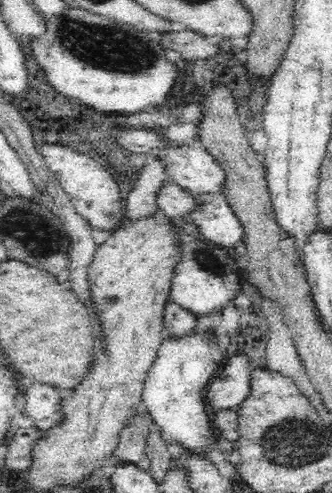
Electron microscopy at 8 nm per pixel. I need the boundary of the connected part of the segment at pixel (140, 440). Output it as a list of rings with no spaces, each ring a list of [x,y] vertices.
[[[143,409],[140,414],[120,430],[120,438],[118,444],[112,452],[112,457],[118,463],[128,463],[136,465],[140,470],[148,471],[150,468],[150,461],[146,454],[146,447],[144,446],[144,436],[148,434],[146,428],[148,424],[153,424],[153,418]]]

